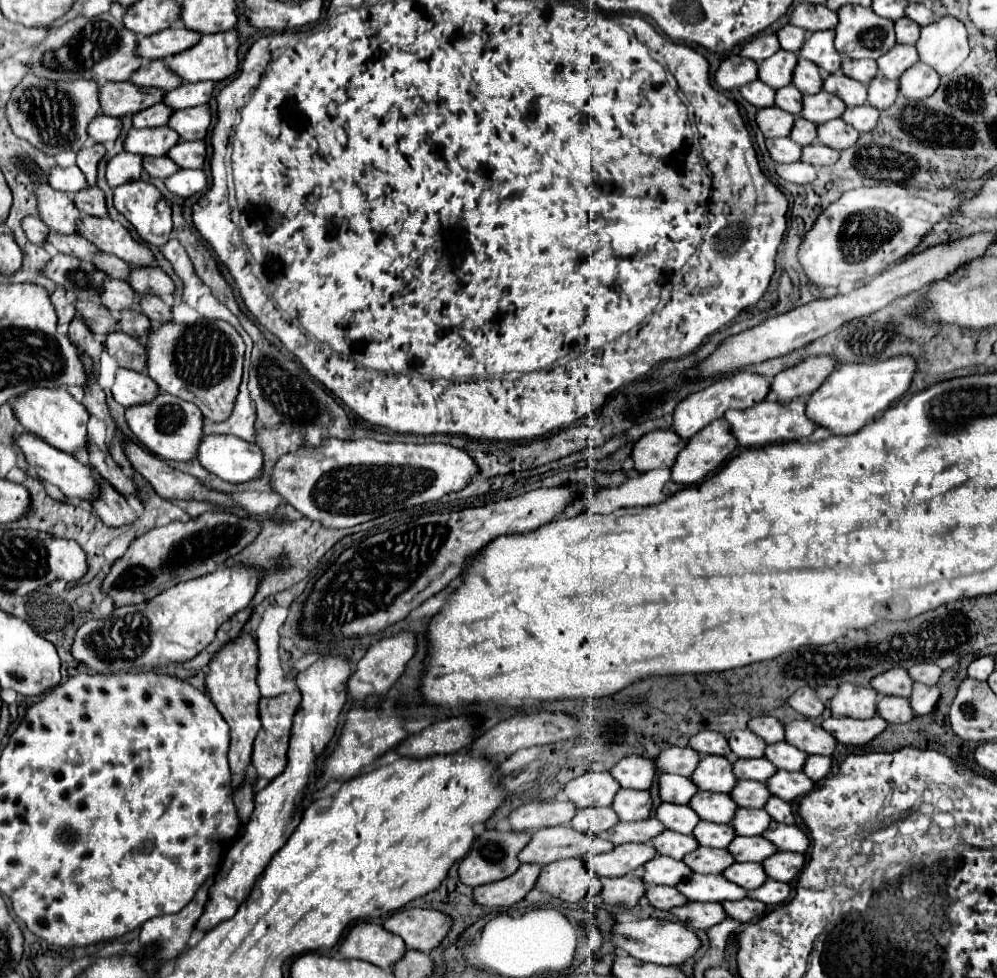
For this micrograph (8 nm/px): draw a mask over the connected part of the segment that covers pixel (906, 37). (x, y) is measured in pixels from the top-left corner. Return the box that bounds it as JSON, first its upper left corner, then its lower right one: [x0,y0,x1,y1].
[895,17,921,45]

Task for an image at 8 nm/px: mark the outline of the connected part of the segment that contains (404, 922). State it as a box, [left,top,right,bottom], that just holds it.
[383,909,453,953]

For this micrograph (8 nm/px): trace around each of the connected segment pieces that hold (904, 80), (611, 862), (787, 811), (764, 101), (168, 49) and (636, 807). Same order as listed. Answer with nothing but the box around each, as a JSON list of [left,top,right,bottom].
[[899,63,939,99],[585,843,657,877],[765,797,795,823],[741,81,775,107],[137,25,201,59],[611,789,651,821]]

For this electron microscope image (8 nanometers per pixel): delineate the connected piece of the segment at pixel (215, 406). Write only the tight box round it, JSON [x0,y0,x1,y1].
[147,321,245,421]

